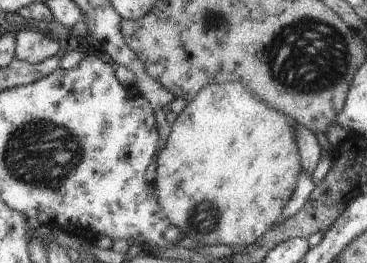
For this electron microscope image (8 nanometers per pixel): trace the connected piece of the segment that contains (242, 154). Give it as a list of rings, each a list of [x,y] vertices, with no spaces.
[[[226,81],[226,83],[212,83],[203,86],[194,99],[188,102],[188,105],[182,110],[172,125],[172,131],[168,139],[164,142],[163,150],[160,151],[156,159],[156,178],[153,181],[156,189],[156,197],[160,203],[160,209],[164,211],[166,219],[182,229],[182,235],[192,241],[198,241],[202,246],[205,245],[254,245],[273,227],[282,222],[282,211],[286,203],[290,200],[296,189],[296,179],[302,173],[302,161],[298,143],[296,143],[296,127],[292,125],[292,120],[282,111],[268,107],[262,97],[256,97],[248,87],[244,87],[240,81]]]

